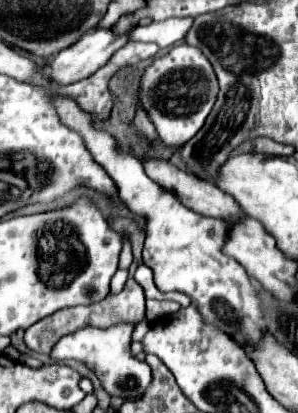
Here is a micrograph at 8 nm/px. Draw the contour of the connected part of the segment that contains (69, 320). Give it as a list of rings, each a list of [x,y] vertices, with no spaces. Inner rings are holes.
[[[129,278],[125,288],[119,292],[119,294],[107,294],[107,298],[103,298],[101,302],[95,302],[91,306],[73,306],[73,308],[63,308],[63,310],[57,310],[55,314],[35,322],[35,326],[27,328],[25,330],[25,344],[27,348],[31,348],[33,352],[39,352],[39,354],[49,354],[49,350],[57,344],[57,340],[65,334],[71,334],[79,328],[85,328],[85,326],[95,326],[95,328],[109,328],[113,324],[119,323],[134,323],[137,325],[143,318],[145,318],[146,301],[143,296],[143,288],[133,280]]]

